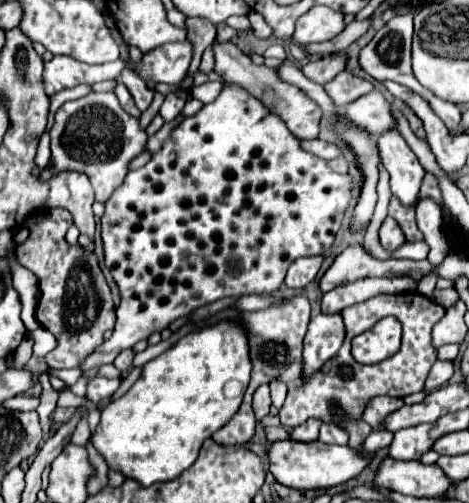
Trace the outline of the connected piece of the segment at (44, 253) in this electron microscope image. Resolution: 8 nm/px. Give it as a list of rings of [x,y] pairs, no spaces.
[[[54,208],[44,212],[24,244],[16,248],[18,262],[38,276],[40,298],[36,306],[36,320],[40,326],[56,336],[56,348],[44,356],[46,364],[54,370],[60,368],[80,368],[82,358],[92,354],[102,342],[104,332],[114,328],[116,312],[108,282],[98,268],[94,252],[80,246],[70,246],[64,240],[72,216],[64,208]]]

